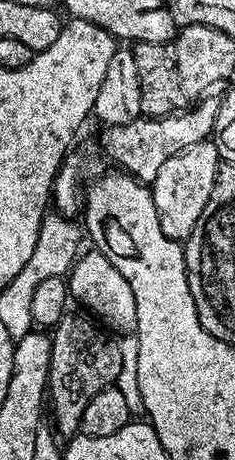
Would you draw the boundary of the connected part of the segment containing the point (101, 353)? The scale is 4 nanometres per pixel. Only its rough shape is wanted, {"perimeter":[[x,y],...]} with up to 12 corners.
{"perimeter":[[64,312],[50,334],[49,417],[80,432],[125,366],[120,342]]}

